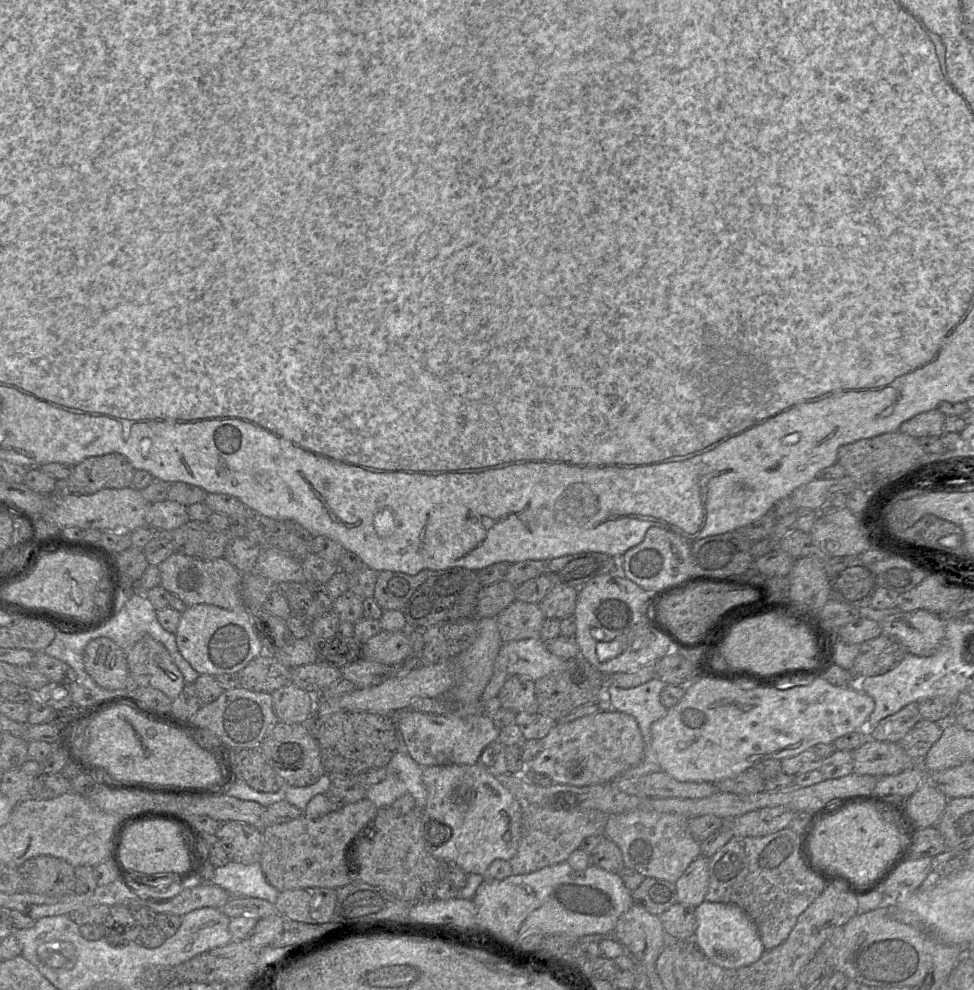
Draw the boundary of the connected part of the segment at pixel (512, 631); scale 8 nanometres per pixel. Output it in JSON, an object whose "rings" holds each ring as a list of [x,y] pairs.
{"rings":[[[520,600],[512,602],[496,618],[503,643],[537,638],[546,619],[539,604]]]}

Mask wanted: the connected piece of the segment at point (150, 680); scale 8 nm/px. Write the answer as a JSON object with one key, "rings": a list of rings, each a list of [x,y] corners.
{"rings":[[[143,637],[127,653],[131,681],[139,687],[161,691],[172,701],[182,692],[185,681],[166,648],[151,637]]]}

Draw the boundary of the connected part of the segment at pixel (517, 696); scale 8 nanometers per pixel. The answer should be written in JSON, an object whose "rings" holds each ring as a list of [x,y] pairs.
{"rings":[[[511,675],[498,693],[501,706],[513,712],[537,713],[535,681],[522,675]]]}

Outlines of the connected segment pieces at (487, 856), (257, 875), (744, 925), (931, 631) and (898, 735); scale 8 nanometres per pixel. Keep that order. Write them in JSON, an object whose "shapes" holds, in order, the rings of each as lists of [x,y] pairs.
{"shapes":[[[[447,764],[423,767],[422,780],[427,791],[425,806],[426,822],[424,822],[424,844],[427,850],[437,859],[448,859],[455,862],[466,874],[484,875],[490,864],[497,859],[509,861],[517,852],[521,836],[523,803],[517,800],[498,780],[477,764],[456,765]]],[[[233,861],[214,870],[213,883],[232,897],[247,896],[275,903],[279,891],[266,880],[259,862],[242,864]]],[[[704,901],[695,908],[695,917],[694,942],[713,964],[728,969],[740,968],[756,962],[763,955],[765,948],[757,926],[739,906]]],[[[895,609],[880,621],[880,626],[882,633],[894,637],[907,653],[917,656],[936,653],[945,636],[945,617],[925,609]]],[[[911,702],[868,728],[868,738],[898,743],[920,719],[918,703]]]]}

